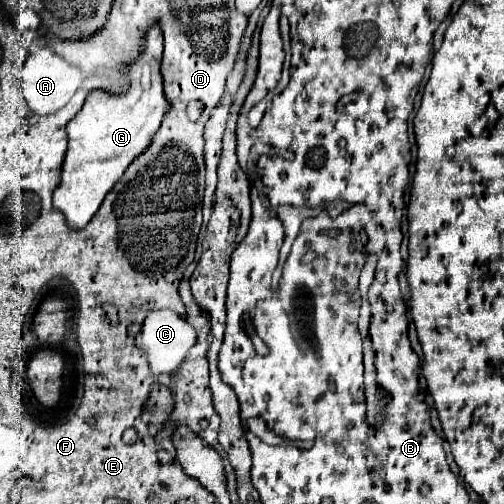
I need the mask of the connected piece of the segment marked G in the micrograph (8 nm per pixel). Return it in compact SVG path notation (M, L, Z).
M153 26L145 38L145 50L131 64L129 78L131 86L127 94L107 94L103 90L91 92L85 102L85 108L71 120L67 126L69 148L63 162L61 184L53 194L53 206L61 210L71 228L83 228L93 214L99 210L103 198L109 188L123 176L127 164L147 148L155 130L169 108L163 96L163 80L161 80L161 54L163 54L163 36L159 26Z

